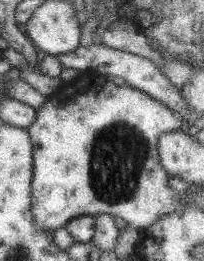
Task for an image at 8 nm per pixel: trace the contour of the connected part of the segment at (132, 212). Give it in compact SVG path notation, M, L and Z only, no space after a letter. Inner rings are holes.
M109 77L90 78L90 84L86 84L86 80L74 80L74 82L61 84L52 94L45 97L44 102L35 108L35 116L27 129L28 138L32 151L32 181L31 187L31 213L33 214L33 223L37 229L53 232L57 228L64 226L71 218L80 215L90 215L95 217L98 214L108 214L110 216L118 216L122 218L132 228L138 230L152 226L156 220L162 218L165 214L170 214L177 210L179 206L187 203L184 195L175 193L174 189L168 187L168 174L162 168L157 153L158 137L164 132L174 132L179 130L182 124L182 118L173 110L170 110L165 104L159 100L152 98L149 94L141 90L129 87L127 84L117 86L112 83Z

